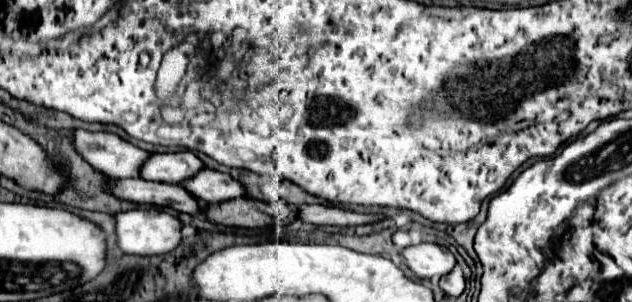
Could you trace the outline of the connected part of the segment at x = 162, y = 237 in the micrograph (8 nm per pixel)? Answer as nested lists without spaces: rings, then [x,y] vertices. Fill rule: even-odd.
[[[134,208],[116,214],[116,234],[118,234],[118,246],[126,254],[140,254],[140,256],[168,254],[174,248],[178,248],[182,240],[182,222],[178,216],[172,216],[170,212],[164,212],[160,208]]]

